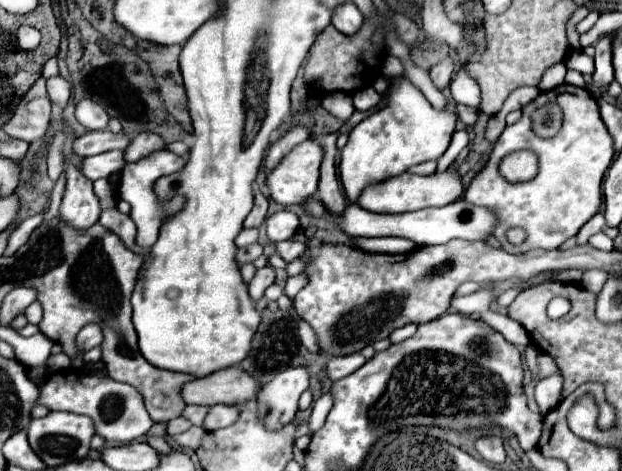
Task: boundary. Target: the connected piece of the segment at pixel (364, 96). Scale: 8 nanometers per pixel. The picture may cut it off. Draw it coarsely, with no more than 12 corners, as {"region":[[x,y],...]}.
{"region":[[373,87],[351,95],[357,111],[369,111],[381,101]]}

